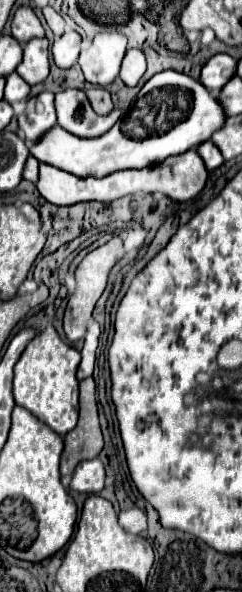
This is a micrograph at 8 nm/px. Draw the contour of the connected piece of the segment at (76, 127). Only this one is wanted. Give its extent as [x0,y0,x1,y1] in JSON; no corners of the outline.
[55,88,121,138]

